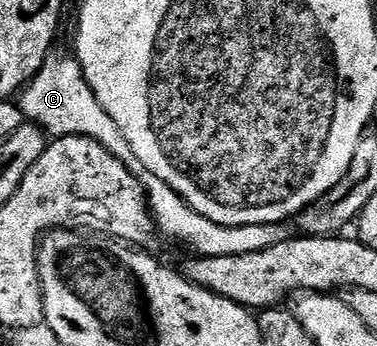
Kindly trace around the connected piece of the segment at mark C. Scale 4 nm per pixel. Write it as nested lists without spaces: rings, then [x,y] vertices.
[[[54,51],[43,63],[43,67],[31,79],[28,85],[19,94],[19,104],[26,122],[32,123],[44,129],[50,138],[58,137],[90,137],[99,144],[107,147],[111,155],[115,155],[128,165],[132,173],[140,175],[141,185],[145,188],[145,194],[149,198],[149,208],[153,214],[158,228],[165,232],[174,233],[181,241],[186,241],[189,245],[194,245],[198,254],[206,257],[222,257],[223,255],[235,255],[236,253],[250,253],[271,247],[280,241],[288,241],[291,230],[288,224],[280,225],[240,225],[231,227],[230,225],[217,225],[211,219],[199,215],[196,209],[191,208],[176,191],[163,179],[145,172],[143,163],[136,159],[135,151],[127,143],[123,131],[119,131],[119,123],[103,111],[103,103],[95,91],[87,83],[83,75],[81,65],[76,56],[60,51]]]

